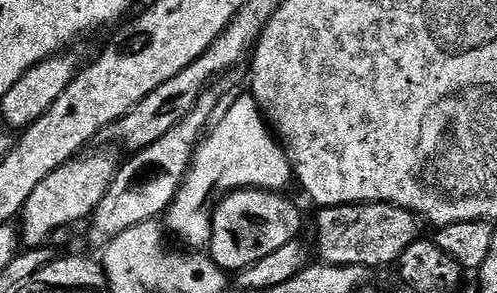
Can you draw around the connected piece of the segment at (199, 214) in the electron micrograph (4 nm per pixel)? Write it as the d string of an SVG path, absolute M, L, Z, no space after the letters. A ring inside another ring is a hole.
M252 93L241 94L229 106L229 111L222 113L212 123L211 129L205 137L197 144L193 151L192 159L181 179L181 186L177 190L173 202L169 205L163 222L168 233L186 242L186 247L201 248L213 239L213 207L215 200L229 193L230 190L247 190L256 188L258 190L272 190L274 192L288 191L290 182L294 181L293 165L290 164L285 149L275 137L274 131L267 125L267 119L257 107L257 101L253 99Z

